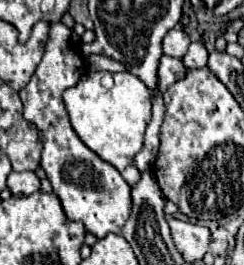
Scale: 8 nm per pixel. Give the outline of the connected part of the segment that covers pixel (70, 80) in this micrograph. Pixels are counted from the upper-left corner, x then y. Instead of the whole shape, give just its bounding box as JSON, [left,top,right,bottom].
[20,22,132,238]

